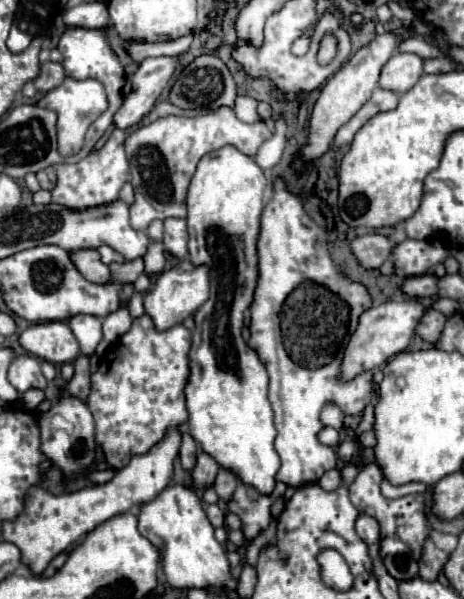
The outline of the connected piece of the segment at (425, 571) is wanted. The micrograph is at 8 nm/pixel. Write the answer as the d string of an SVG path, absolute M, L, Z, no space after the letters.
M432 539L426 541L424 551L422 551L422 561L420 561L420 577L424 581L436 581L438 575L442 573L444 565L448 561L448 553L438 549Z

